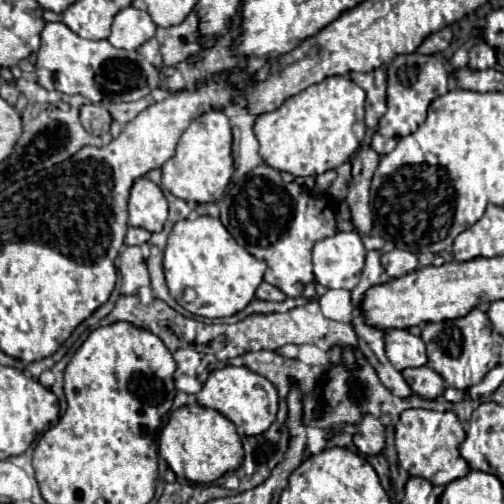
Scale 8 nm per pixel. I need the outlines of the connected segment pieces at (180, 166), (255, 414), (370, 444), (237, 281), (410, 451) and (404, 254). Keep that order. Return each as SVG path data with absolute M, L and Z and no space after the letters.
M210 110L198 116L182 134L176 146L176 154L162 166L162 188L186 202L206 204L218 200L234 174L230 146L232 126L220 110Z
M226 366L220 370L210 372L208 380L204 382L204 388L196 394L198 404L206 408L214 408L222 412L230 422L236 424L238 434L244 436L258 436L266 432L274 422L278 414L278 390L276 386L252 370L246 370L246 366Z
M366 416L360 424L356 424L356 432L354 432L354 444L356 448L366 454L380 454L386 446L386 428L382 426L382 422L374 416Z
M198 216L180 220L168 234L164 250L166 284L174 300L182 302L184 288L196 292L196 300L184 308L202 318L224 318L244 310L256 294L266 272L266 262L254 258L246 248L238 246L218 218Z
M404 410L400 422L396 424L396 452L398 466L402 466L410 476L420 476L430 480L434 486L446 486L452 480L464 478L470 468L458 452L458 444L466 438L462 422L454 412L434 412L434 410Z
M394 248L392 252L382 254L382 266L386 266L386 274L390 278L398 278L398 276L404 276L404 274L416 270L418 258L416 258L416 254L408 252L408 250Z

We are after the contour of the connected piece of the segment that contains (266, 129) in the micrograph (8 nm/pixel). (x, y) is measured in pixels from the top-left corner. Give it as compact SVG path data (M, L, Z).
M330 76L320 84L312 84L296 96L290 96L278 110L260 114L254 124L254 134L260 144L260 156L264 162L280 172L288 172L292 176L318 176L326 170L338 168L346 158L350 158L366 132L364 126L364 102L366 92L350 80L350 76Z

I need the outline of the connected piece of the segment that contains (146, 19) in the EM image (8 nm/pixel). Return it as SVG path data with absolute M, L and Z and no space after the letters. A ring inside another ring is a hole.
M128 6L114 16L112 34L108 36L108 42L114 48L136 50L154 34L156 34L156 24L150 18L150 14L134 6Z

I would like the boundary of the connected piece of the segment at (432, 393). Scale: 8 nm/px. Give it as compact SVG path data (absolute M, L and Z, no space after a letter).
M430 366L406 368L406 370L402 370L402 376L408 382L408 386L412 388L412 392L424 400L436 400L446 390L442 376L438 372L434 372Z

